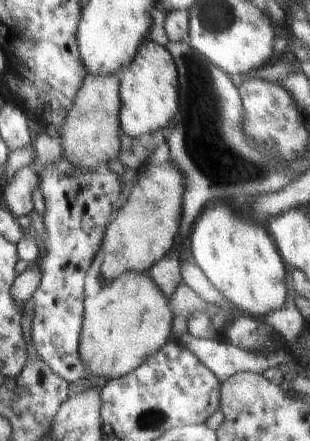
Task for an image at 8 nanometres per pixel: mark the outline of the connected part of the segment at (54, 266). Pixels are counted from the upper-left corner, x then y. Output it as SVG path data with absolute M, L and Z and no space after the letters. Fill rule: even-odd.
M55 165L46 168L39 185L45 202L43 214L44 230L46 233L45 256L39 260L40 280L34 292L34 312L31 323L32 341L37 355L59 377L69 383L76 382L87 375L85 366L79 357L79 342L83 327L83 288L84 274L88 264L96 258L100 244L104 242L105 232L109 222L121 211L125 197L131 191L132 184L124 180L120 173L106 171L101 173L72 173L70 175L57 174Z

